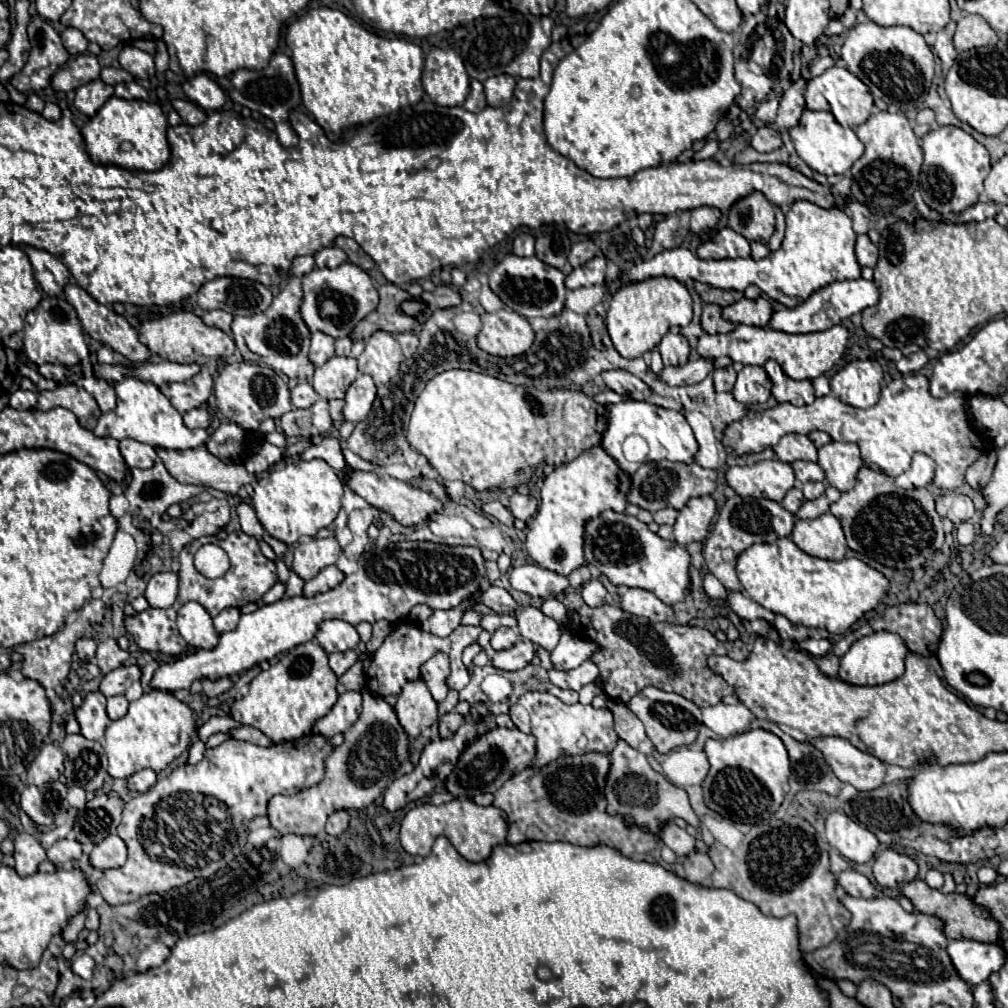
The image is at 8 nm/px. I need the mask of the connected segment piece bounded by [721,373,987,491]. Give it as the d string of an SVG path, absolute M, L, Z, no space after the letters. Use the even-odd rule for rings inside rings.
M905 375L897 381L891 381L883 387L881 399L871 409L857 409L835 395L817 397L811 405L791 405L777 403L775 407L755 413L749 409L741 419L731 421L721 443L735 455L761 453L767 447L775 447L779 439L787 433L809 435L813 429L827 431L833 441L857 443L861 449L861 459L871 469L877 469L885 475L897 477L911 465L911 455L921 451L937 463L933 483L943 491L955 491L965 483L965 469L981 455L987 447L985 441L975 433L967 411L965 395L951 393L943 399L935 399L929 393L929 381L925 375Z

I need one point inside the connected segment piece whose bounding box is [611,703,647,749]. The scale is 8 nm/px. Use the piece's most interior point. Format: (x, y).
(628, 726)

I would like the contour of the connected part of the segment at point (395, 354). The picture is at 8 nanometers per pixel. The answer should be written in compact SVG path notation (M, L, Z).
M377 331L365 341L365 351L357 361L361 373L371 375L377 385L387 385L399 373L403 353L391 333Z

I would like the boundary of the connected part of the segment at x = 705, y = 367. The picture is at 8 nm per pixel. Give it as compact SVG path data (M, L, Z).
M697 359L697 361L687 361L681 367L665 367L659 373L659 379L665 381L667 385L691 385L703 381L705 375L711 373L713 369L715 369L713 363L705 359Z

